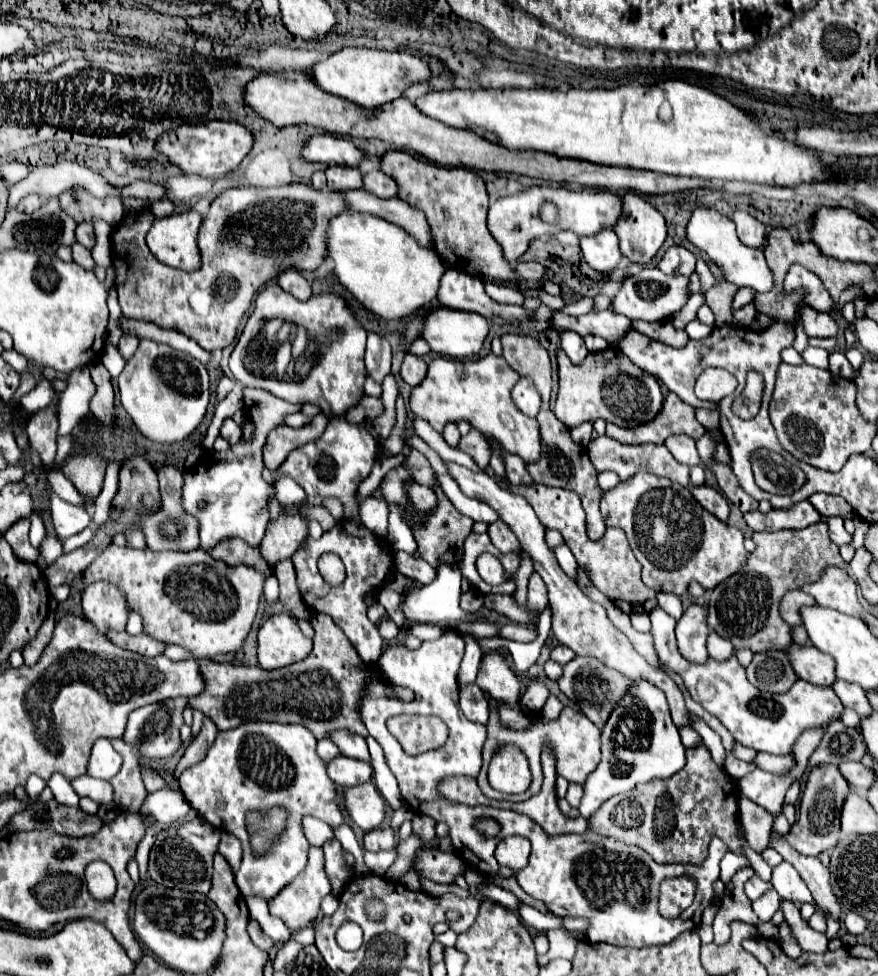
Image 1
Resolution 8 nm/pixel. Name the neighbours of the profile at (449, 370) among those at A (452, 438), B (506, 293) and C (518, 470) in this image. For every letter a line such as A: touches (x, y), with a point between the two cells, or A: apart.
A: touches (447, 423)
B: apart
C: touches (514, 454)

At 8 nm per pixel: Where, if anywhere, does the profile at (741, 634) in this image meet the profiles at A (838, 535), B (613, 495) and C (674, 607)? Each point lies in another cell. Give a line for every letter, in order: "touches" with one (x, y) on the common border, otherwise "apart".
A: touches (829, 535)
B: touches (731, 575)
C: apart

